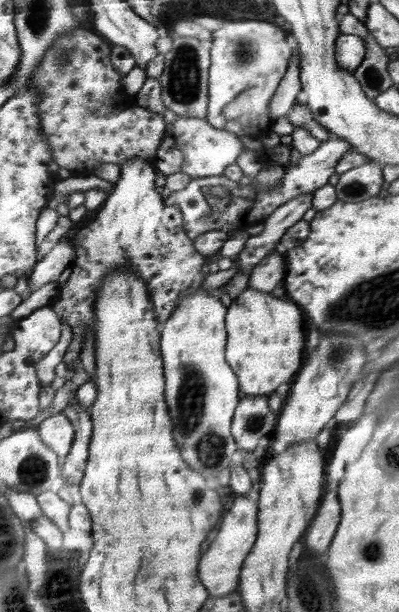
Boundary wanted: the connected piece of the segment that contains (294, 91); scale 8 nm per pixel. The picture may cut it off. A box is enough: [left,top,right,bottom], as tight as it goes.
[269,49,301,120]

